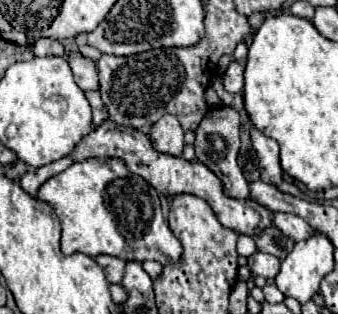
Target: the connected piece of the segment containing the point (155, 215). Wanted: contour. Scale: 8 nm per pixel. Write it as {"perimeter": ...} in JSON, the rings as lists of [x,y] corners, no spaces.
{"perimeter":[[[91,158],[91,160],[71,164],[67,170],[49,178],[39,188],[37,200],[47,202],[55,210],[61,222],[61,228],[63,228],[61,230],[61,252],[65,256],[71,256],[75,252],[87,254],[91,258],[99,254],[109,254],[121,260],[137,260],[137,262],[155,260],[159,264],[173,264],[181,258],[181,242],[175,238],[171,228],[165,224],[157,190],[141,176],[129,172],[127,166],[119,158],[107,158],[107,160]]]}

